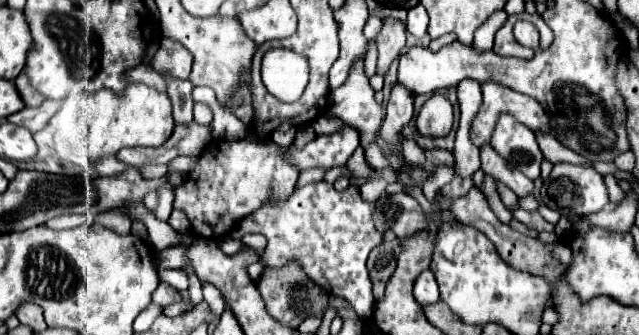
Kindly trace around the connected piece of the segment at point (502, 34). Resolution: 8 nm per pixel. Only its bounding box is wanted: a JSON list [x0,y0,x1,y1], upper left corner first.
[494,16,534,60]

